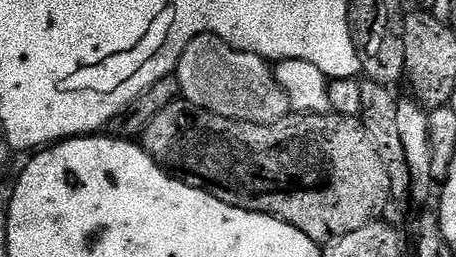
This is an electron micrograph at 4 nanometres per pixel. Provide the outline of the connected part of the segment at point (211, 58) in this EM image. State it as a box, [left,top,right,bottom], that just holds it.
[176,34,292,124]

